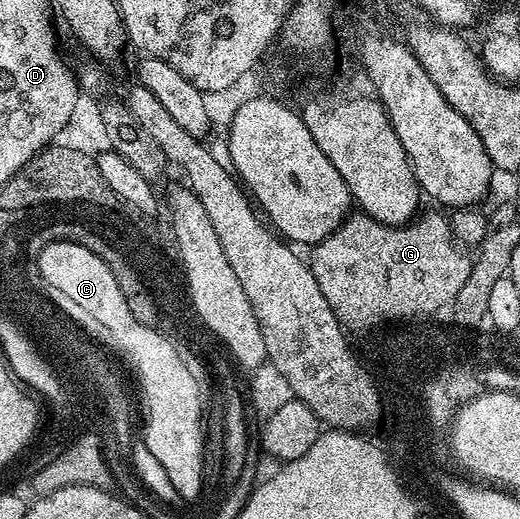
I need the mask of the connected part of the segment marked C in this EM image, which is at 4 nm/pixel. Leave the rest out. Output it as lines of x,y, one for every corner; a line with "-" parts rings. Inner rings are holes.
49,244
39,253
38,273
41,275
41,281
49,299
65,315
69,314
73,318
70,320
81,331
93,331
93,335
101,335
105,343
112,343
112,348
125,351
125,356
133,359
133,367
141,371
141,379
136,386
141,391
142,401
145,402
144,450
158,461
159,470
166,474
166,484
178,493
182,501
200,500
202,498
201,483
206,482
205,428
203,414
201,415
203,401
197,396
193,371
187,369
179,353
174,353
173,346
165,343
165,339
157,339
157,335
150,335
149,331
145,331
145,327
137,327
137,323
129,319
129,311
125,311
125,303
121,303
121,291
117,291
117,283
113,283
113,275
109,275
109,271
105,271
105,267
101,267
101,263
97,263
97,259
89,255
89,251
83,251
81,247
74,244

